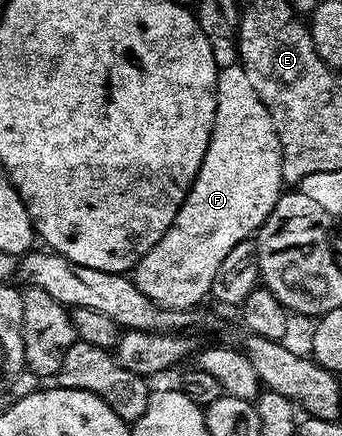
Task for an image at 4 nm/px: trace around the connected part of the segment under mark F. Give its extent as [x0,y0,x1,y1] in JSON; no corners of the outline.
[131,65,282,310]

